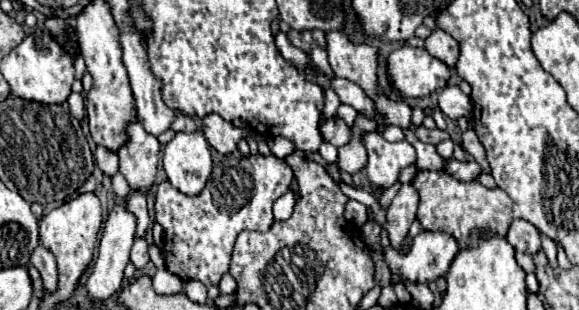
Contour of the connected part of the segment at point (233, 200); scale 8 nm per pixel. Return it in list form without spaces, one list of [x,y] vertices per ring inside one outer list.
[[[250,154],[242,158],[226,156],[220,160],[206,188],[198,196],[176,190],[168,180],[158,186],[156,222],[164,228],[162,258],[166,270],[184,282],[200,280],[204,286],[218,284],[228,272],[236,236],[246,230],[268,230],[272,224],[272,204],[288,192],[294,174],[286,160],[276,156]]]

